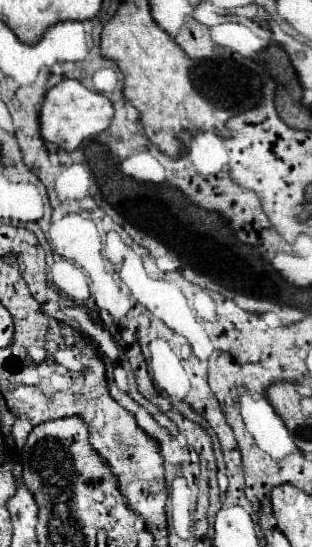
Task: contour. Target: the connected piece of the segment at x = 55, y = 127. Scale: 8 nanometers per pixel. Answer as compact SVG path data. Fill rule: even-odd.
M63 79L55 87L51 87L45 95L45 103L41 109L41 135L45 141L51 141L63 147L65 151L73 151L81 145L83 139L105 131L111 119L113 105L103 93L87 89L77 79Z

